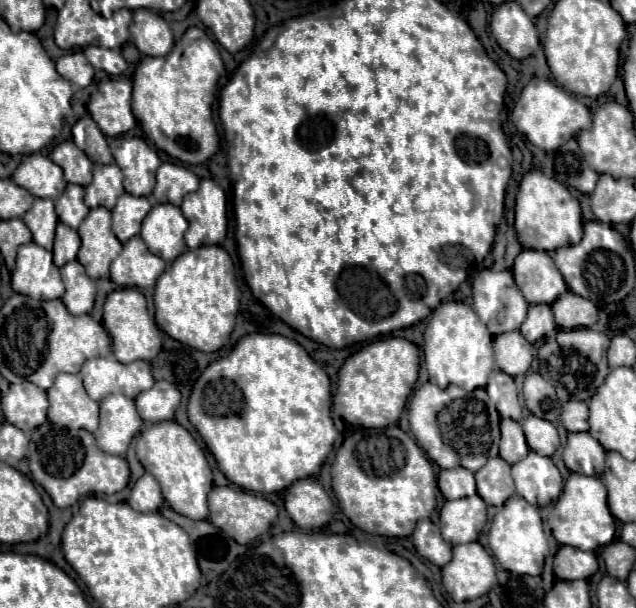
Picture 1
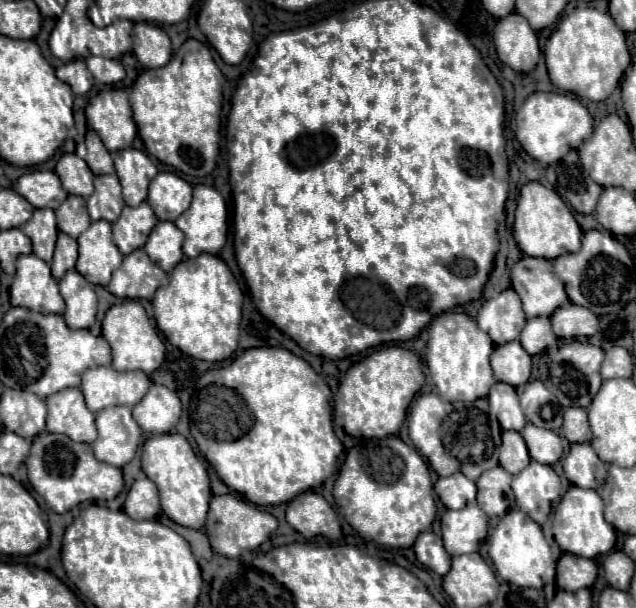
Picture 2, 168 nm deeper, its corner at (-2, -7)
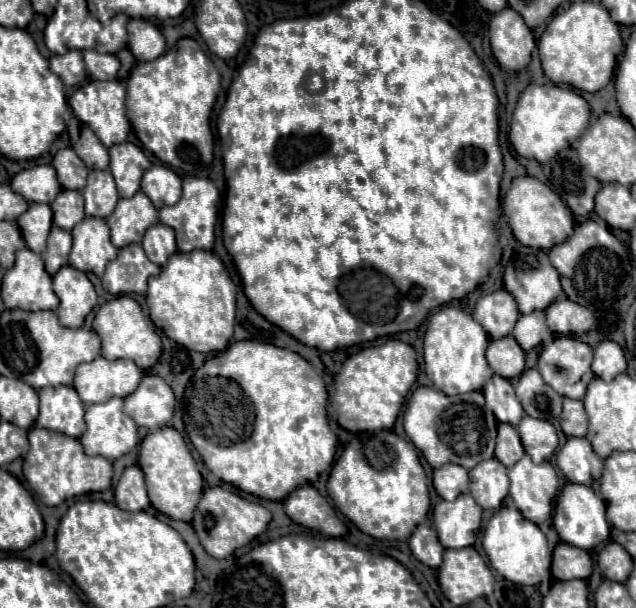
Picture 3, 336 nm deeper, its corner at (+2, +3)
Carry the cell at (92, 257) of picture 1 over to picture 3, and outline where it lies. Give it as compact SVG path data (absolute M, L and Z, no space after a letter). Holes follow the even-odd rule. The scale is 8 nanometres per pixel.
M87 216L73 230L73 248L69 254L69 264L81 272L93 272L101 276L107 262L117 256L117 248L109 240L109 228L103 218Z

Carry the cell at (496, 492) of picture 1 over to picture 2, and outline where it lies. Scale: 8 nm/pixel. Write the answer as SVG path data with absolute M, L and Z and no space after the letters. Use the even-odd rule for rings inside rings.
M495 466L481 474L477 480L477 504L489 516L503 516L513 504L515 494L511 490L511 474L501 466Z

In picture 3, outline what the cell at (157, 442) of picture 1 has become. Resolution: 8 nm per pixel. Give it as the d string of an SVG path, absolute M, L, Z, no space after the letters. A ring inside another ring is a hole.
M163 426L157 432L147 434L139 446L139 466L145 474L151 504L173 520L191 522L191 516L203 494L203 478L183 436L173 426Z

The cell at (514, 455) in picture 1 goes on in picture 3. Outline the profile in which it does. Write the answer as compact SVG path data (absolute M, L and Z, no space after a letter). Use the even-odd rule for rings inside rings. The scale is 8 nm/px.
M499 424L499 434L497 434L497 448L495 448L495 458L511 468L525 456L525 450L521 446L519 434L511 424Z

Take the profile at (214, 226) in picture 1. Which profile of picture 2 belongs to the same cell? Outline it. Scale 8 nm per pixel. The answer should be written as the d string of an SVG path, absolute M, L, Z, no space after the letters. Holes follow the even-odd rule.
M203 184L193 186L191 206L175 220L175 226L185 234L183 254L187 258L195 258L203 252L219 254L219 250L225 246L227 240L227 208L223 196L213 186L203 186Z

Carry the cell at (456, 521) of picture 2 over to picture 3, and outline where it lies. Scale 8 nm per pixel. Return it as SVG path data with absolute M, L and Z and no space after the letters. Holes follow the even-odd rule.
M463 494L453 502L441 500L433 508L433 524L439 534L439 542L445 548L473 546L483 510L475 504L471 494Z

